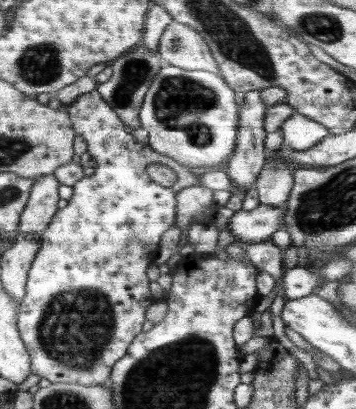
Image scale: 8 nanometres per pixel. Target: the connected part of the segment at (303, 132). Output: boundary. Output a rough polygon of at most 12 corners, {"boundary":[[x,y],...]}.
{"boundary":[[295,113],[281,125],[283,148],[305,151],[325,140],[321,122]]}

